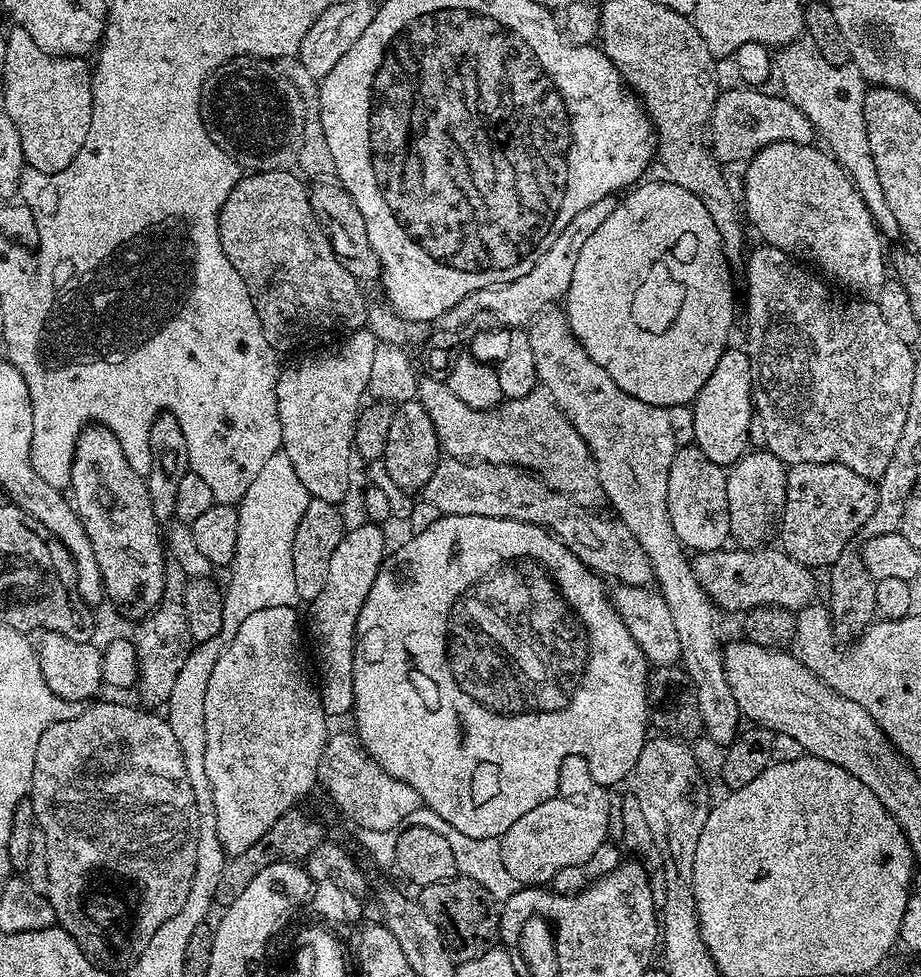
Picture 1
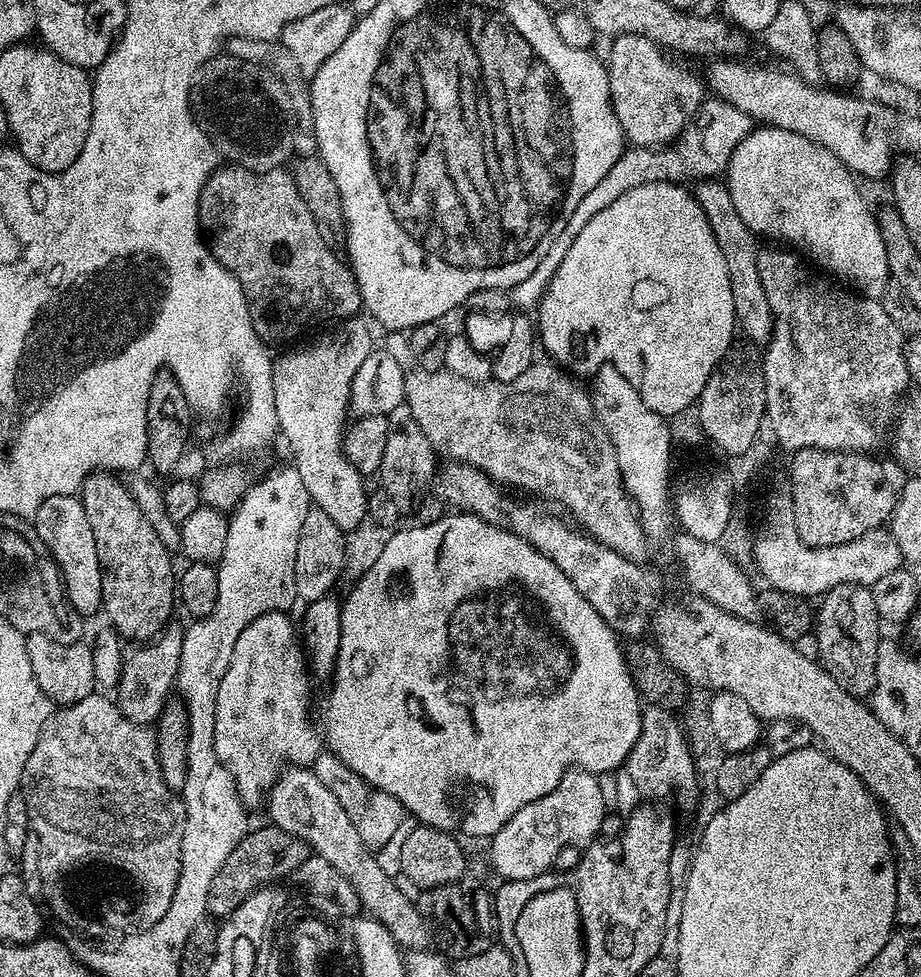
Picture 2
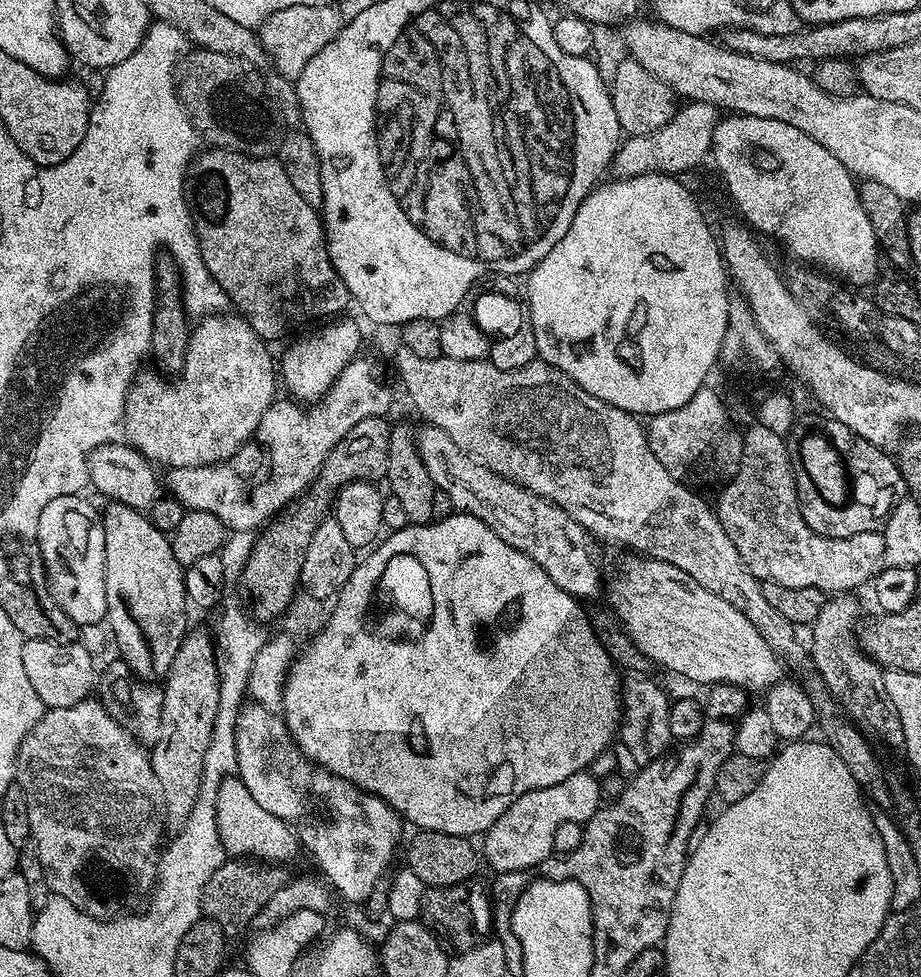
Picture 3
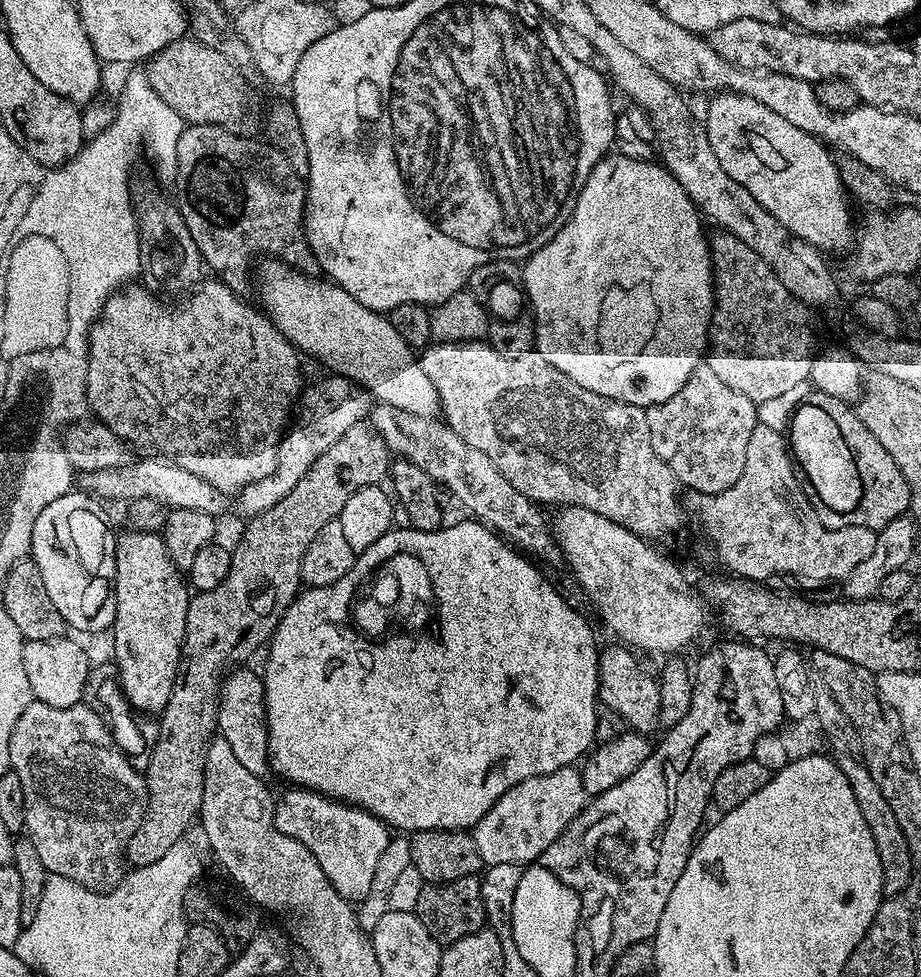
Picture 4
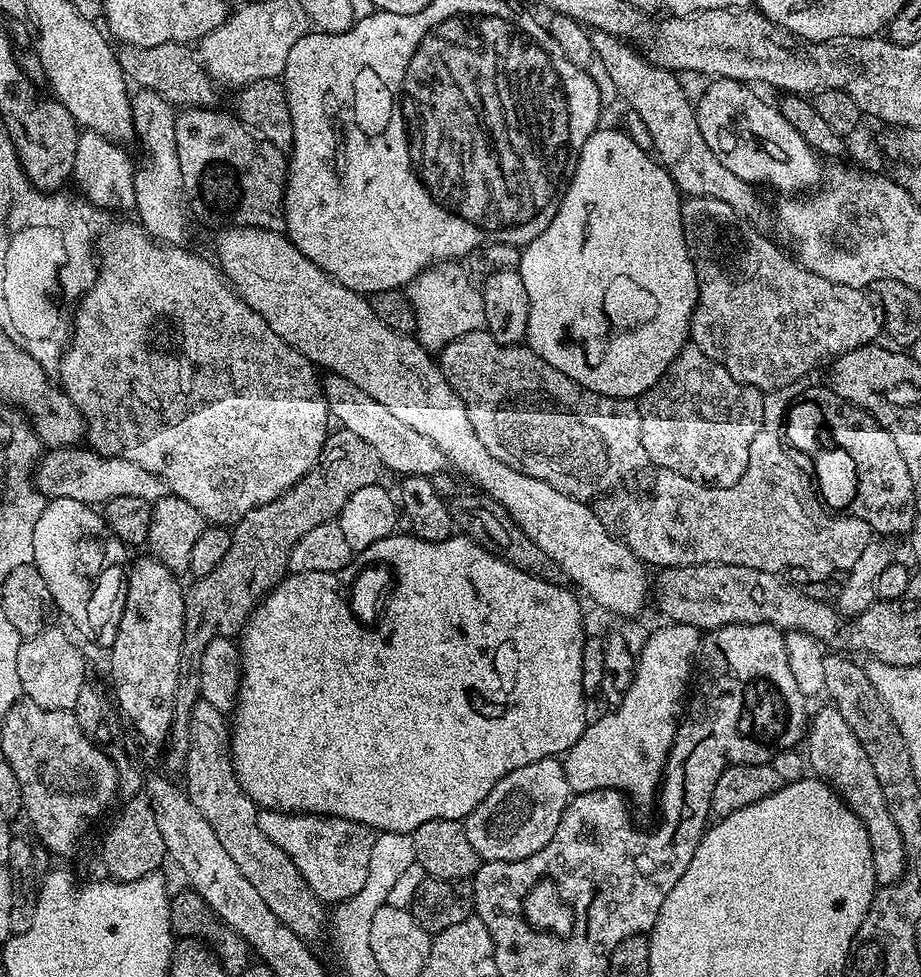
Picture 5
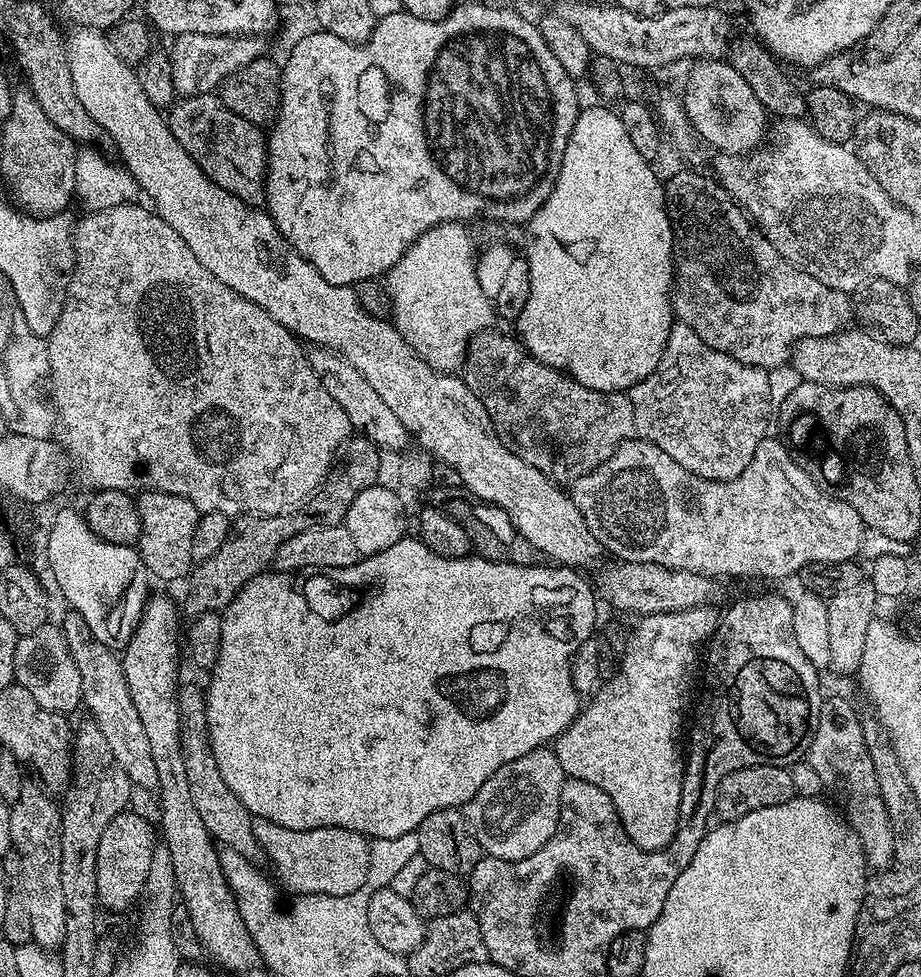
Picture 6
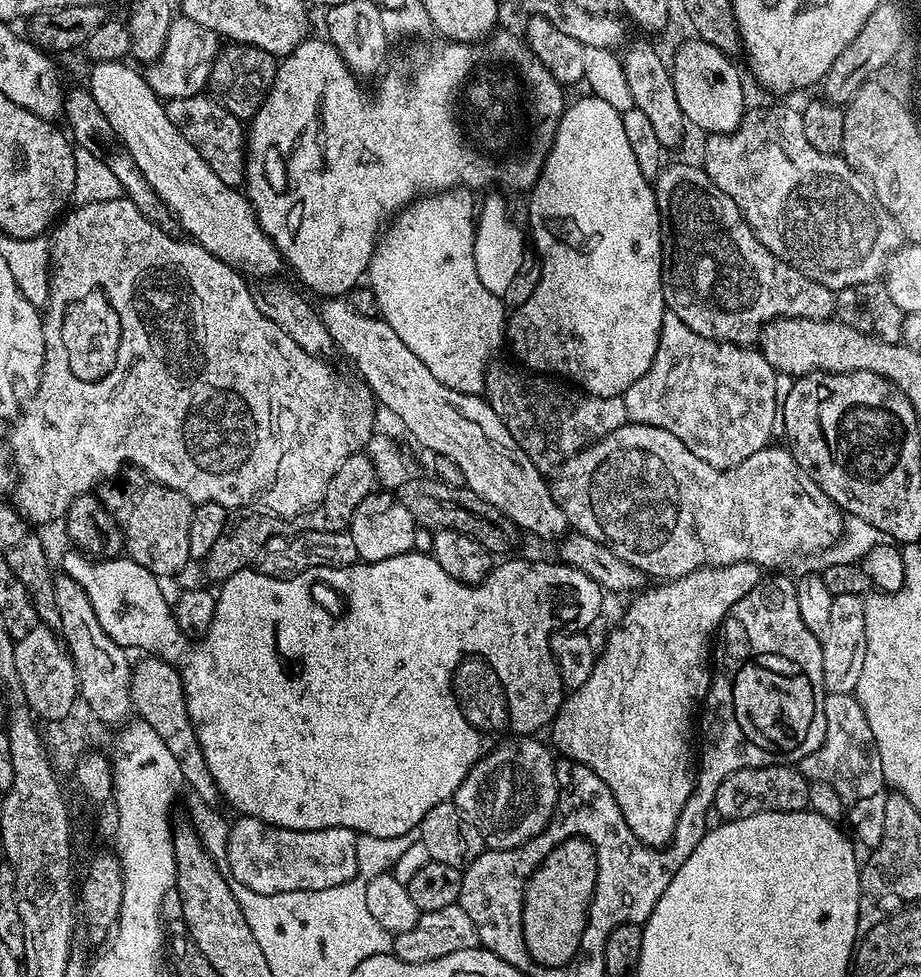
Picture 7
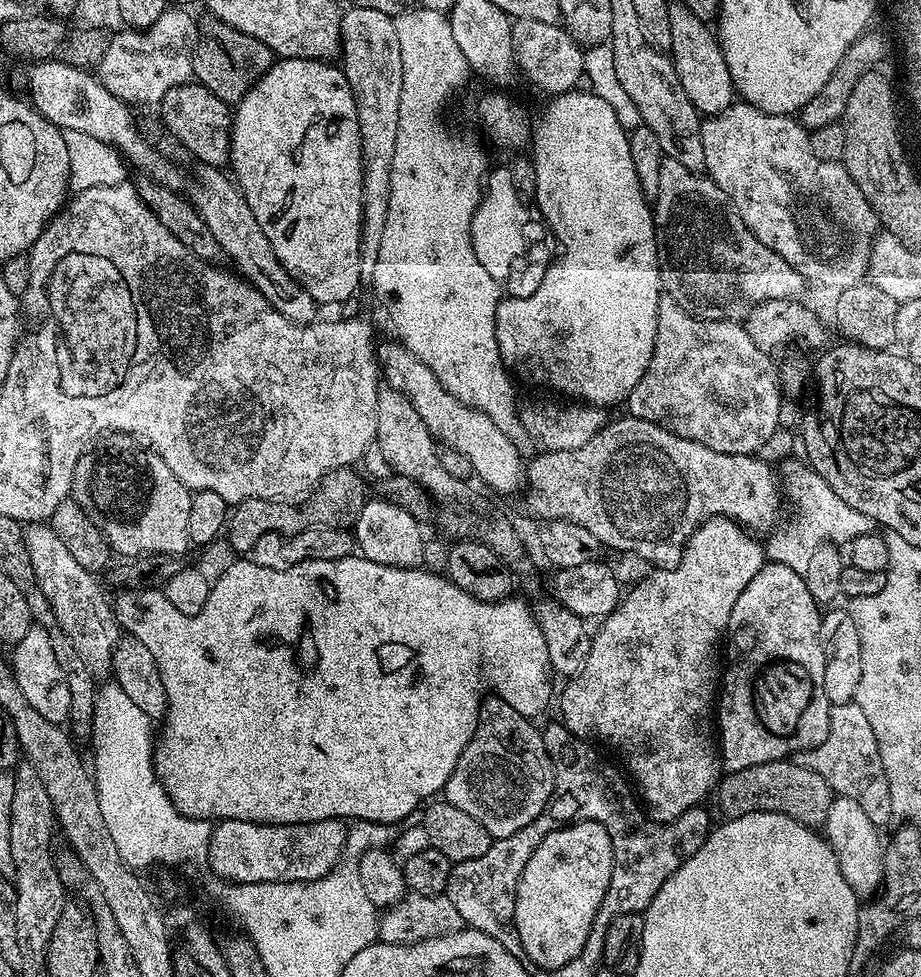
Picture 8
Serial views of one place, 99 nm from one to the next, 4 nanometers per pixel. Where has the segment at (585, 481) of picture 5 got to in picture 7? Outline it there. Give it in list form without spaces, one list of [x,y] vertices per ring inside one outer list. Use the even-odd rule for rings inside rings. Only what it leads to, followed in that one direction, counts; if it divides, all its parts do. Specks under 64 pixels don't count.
[[[489,363],[484,374],[483,395],[536,468],[559,469],[574,454],[629,423],[623,396],[592,396],[563,379],[537,374],[515,363],[496,363]]]

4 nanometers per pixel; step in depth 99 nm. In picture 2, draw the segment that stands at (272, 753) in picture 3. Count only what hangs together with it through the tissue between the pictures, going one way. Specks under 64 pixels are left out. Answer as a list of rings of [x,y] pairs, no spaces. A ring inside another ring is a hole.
[[[289,766],[272,784],[266,797],[268,816],[275,827],[286,830],[286,834],[294,834],[306,842],[315,855],[326,858],[346,882],[358,894],[363,911],[373,920],[382,922],[386,930],[396,939],[401,949],[428,948],[430,944],[430,929],[422,914],[416,909],[415,903],[402,890],[398,890],[395,879],[378,866],[375,855],[362,842],[354,822],[350,822],[350,814],[330,794],[326,782],[318,778],[308,766]]]

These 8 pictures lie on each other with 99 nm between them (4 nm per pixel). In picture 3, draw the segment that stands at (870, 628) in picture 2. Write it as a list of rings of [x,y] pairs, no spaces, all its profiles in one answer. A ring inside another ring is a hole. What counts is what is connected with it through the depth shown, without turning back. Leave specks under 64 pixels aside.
[[[836,594],[825,599],[822,614],[818,614],[816,621],[810,625],[810,632],[812,632],[810,664],[811,667],[816,667],[820,674],[819,679],[839,707],[865,733],[873,737],[876,735],[882,743],[900,750],[904,746],[902,722],[894,706],[888,701],[884,681],[885,669],[881,668],[875,660],[871,660],[860,647],[858,639],[858,625],[861,623],[860,604],[855,600],[856,598],[852,594]]]

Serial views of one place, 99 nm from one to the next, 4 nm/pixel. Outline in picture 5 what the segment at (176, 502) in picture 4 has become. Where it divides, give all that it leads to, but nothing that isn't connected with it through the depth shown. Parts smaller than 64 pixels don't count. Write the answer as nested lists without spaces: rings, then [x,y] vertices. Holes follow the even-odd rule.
[[[88,446],[45,451],[35,469],[34,483],[36,489],[48,500],[74,498],[74,502],[93,506],[103,506],[114,498],[127,496],[155,502],[166,495],[160,476],[150,474],[150,470],[142,470],[142,466],[134,466],[134,462],[126,462],[120,456],[102,456]]]

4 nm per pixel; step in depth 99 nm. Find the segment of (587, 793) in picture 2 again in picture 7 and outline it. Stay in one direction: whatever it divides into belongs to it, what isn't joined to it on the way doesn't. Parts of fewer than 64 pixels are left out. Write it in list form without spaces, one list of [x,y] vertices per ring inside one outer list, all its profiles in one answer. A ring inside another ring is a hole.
[[[536,738],[512,739],[516,740],[506,741],[493,752],[485,751],[454,797],[460,813],[480,831],[489,849],[519,848],[553,822],[558,808],[557,761],[549,745],[539,744]]]

